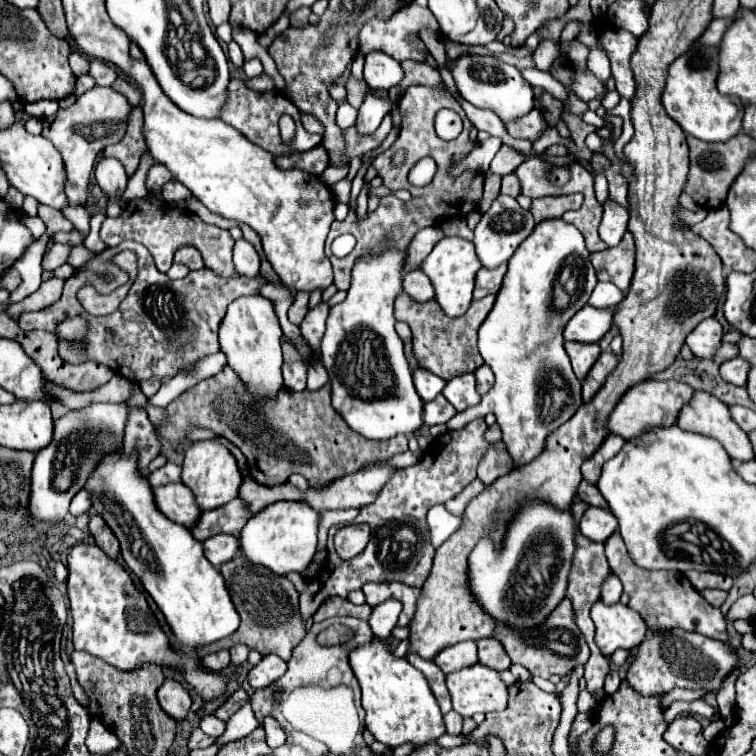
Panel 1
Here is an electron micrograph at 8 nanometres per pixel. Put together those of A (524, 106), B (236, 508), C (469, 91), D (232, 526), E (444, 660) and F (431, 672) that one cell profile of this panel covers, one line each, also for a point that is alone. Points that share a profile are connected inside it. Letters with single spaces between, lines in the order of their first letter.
A C
B D
E
F

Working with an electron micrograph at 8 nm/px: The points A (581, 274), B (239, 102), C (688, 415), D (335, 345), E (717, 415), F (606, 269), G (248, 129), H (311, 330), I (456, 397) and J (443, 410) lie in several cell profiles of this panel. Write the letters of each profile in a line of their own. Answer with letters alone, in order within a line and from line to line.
A
B G
C E
D
F
H
I
J

